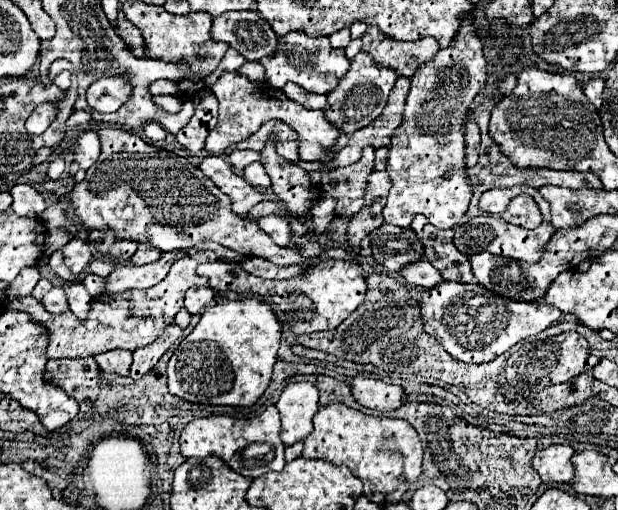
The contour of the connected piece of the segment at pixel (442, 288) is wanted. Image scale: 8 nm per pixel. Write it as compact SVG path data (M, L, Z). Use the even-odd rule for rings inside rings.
M442 281L434 289L426 291L420 299L420 309L422 309L424 331L436 337L444 345L444 349L454 359L458 359L458 357L466 357L466 349L458 349L458 345L454 345L454 337L446 333L446 321L442 321L442 309L446 309L446 301L454 297L454 285L456 281Z

